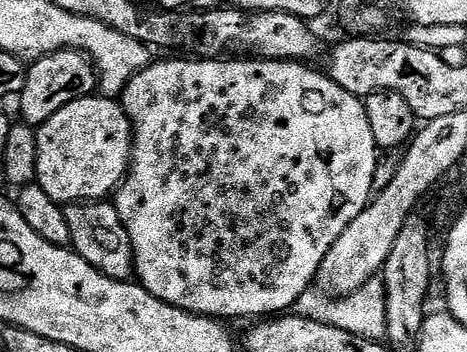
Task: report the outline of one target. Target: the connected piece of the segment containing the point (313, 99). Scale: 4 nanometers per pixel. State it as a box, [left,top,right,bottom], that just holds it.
[115,59,379,319]

